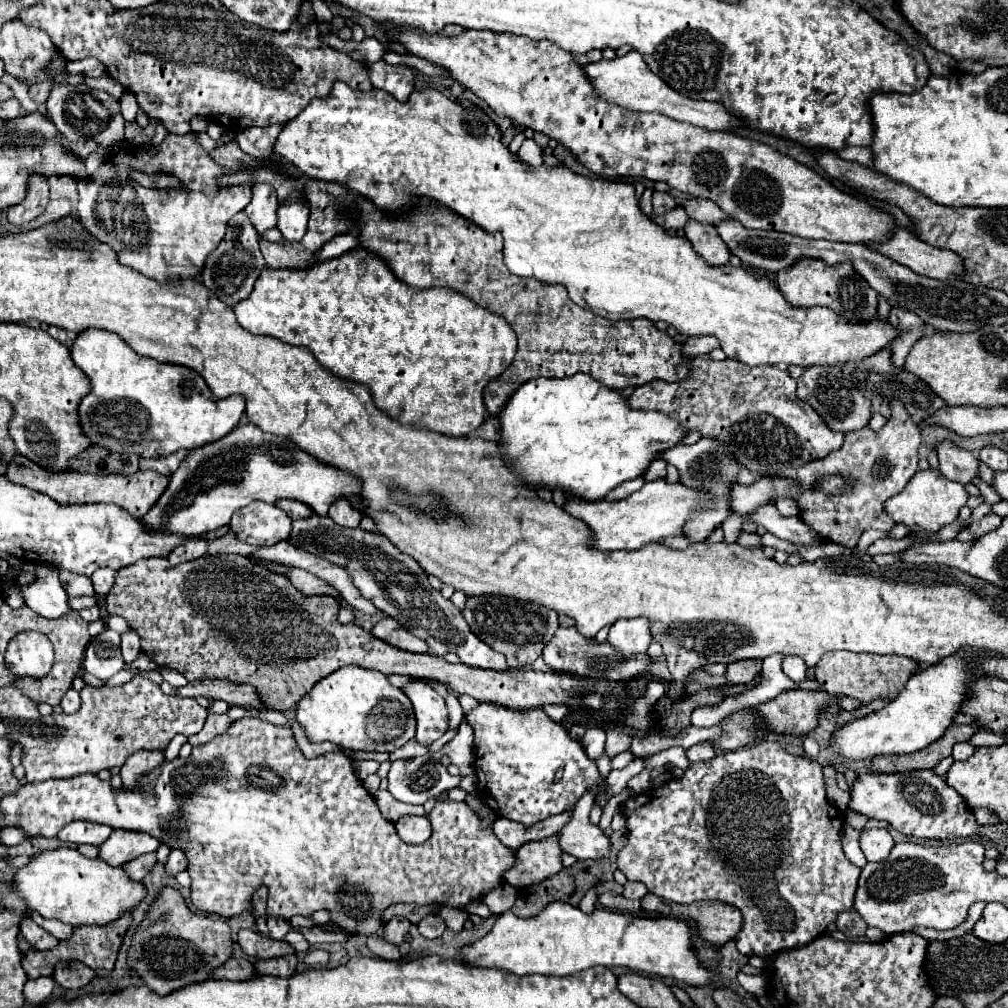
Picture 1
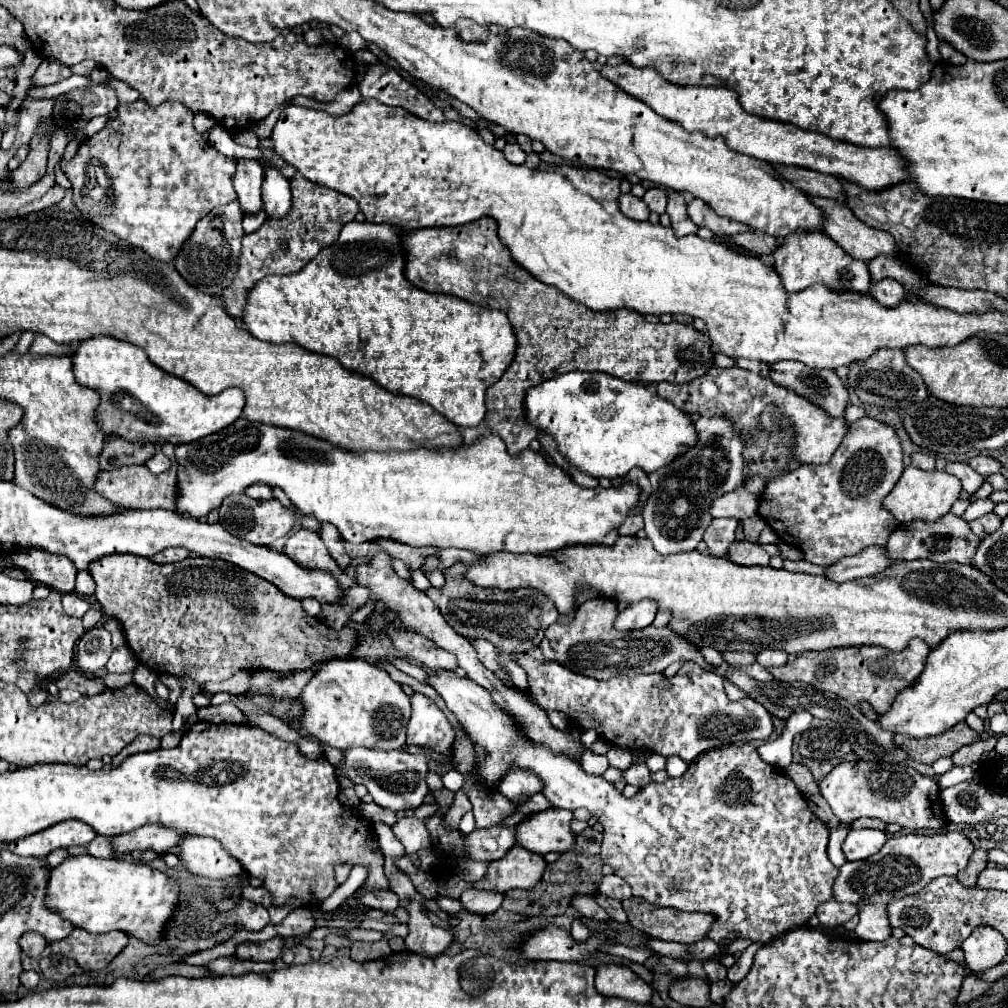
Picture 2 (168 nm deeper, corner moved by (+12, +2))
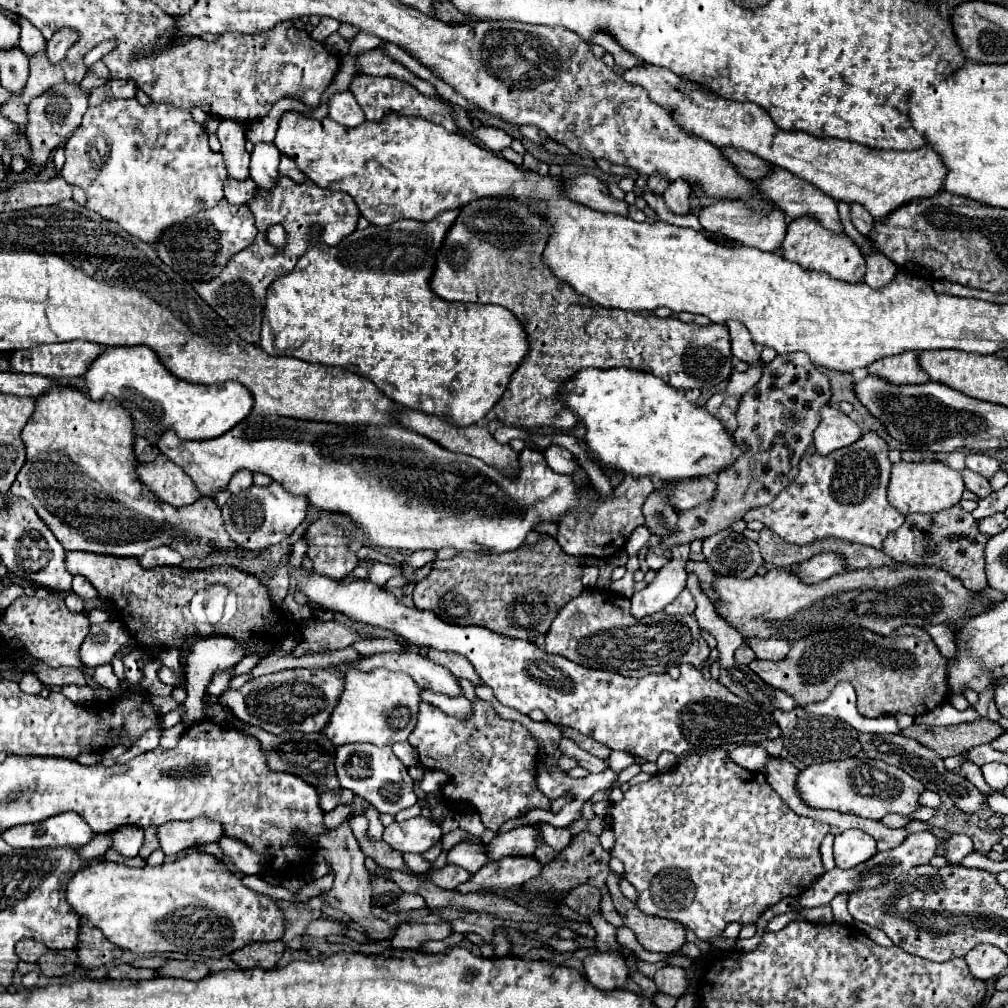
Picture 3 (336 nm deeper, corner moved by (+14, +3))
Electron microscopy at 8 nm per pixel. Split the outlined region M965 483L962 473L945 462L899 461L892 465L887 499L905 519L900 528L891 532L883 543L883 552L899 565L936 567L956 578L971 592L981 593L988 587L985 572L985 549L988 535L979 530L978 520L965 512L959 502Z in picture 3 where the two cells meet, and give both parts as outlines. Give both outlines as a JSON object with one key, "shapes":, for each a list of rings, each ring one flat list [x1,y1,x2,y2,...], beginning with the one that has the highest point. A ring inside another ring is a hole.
{"shapes":[[[899,461,892,465,887,499,890,505,906,517,908,514,933,514,958,504,965,491,962,473,945,462,922,461,918,463]],[[959,503,933,514,908,514,900,528,886,537,883,552,899,565,936,567,956,578,965,589,979,594,989,585,985,572,985,549,989,537,980,532,978,522]]]}

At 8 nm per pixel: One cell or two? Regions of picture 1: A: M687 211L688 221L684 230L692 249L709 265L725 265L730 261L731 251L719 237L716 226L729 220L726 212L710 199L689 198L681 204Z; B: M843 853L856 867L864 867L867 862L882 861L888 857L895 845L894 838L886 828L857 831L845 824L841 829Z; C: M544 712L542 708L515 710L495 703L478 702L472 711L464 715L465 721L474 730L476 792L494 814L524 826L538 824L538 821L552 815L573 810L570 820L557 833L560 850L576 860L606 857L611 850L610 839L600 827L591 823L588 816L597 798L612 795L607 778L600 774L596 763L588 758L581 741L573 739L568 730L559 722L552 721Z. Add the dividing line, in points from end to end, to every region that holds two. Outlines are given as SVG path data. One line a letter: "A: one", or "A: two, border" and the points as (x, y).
A: two, border (689, 218), (702, 222), (715, 226)
B: two, border (861, 832), (858, 844), (867, 861)
C: two, border (596, 798), (590, 791), (587, 791), (577, 801), (573, 810)

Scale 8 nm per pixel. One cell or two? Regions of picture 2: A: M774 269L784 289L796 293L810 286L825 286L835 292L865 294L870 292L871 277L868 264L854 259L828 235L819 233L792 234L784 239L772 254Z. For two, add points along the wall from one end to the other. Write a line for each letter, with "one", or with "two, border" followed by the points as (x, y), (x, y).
A: one

